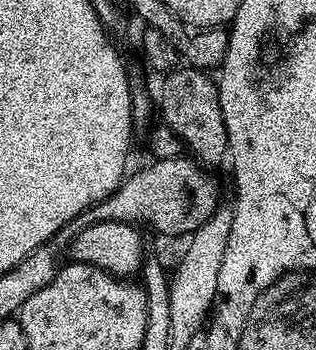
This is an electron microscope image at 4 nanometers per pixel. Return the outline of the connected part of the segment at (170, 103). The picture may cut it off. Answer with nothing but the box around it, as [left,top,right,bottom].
[161,64,228,168]

